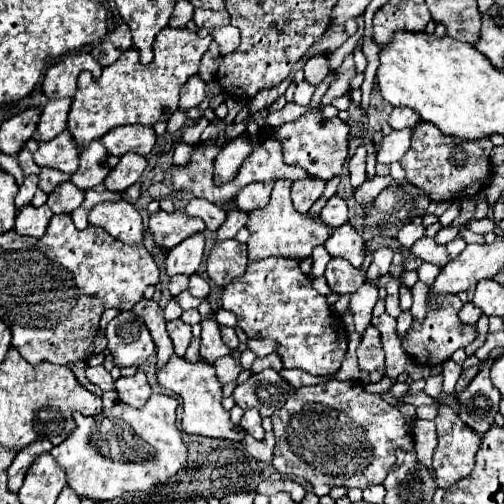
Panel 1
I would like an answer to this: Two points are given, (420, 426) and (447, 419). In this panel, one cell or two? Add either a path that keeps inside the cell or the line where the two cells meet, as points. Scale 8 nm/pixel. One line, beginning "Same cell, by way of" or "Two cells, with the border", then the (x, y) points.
Two cells, with the border (434, 421), (437, 432), (437, 446), (435, 447), (432, 460), (434, 476)

